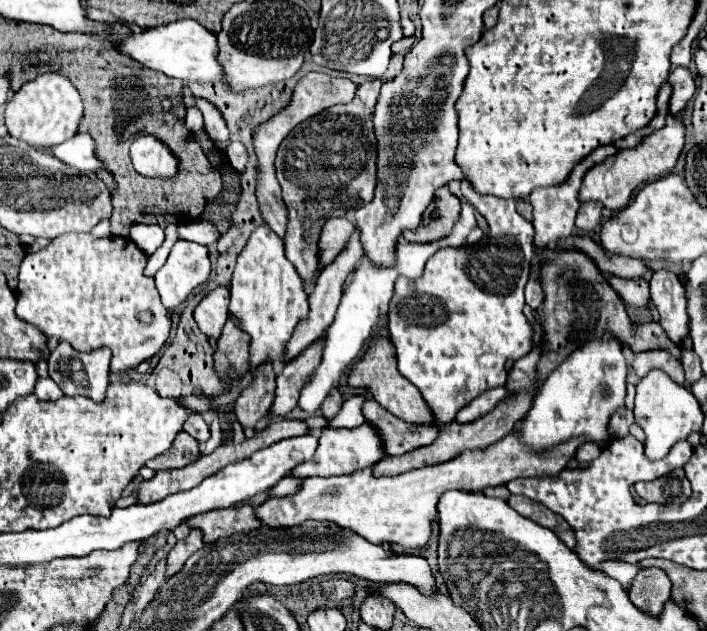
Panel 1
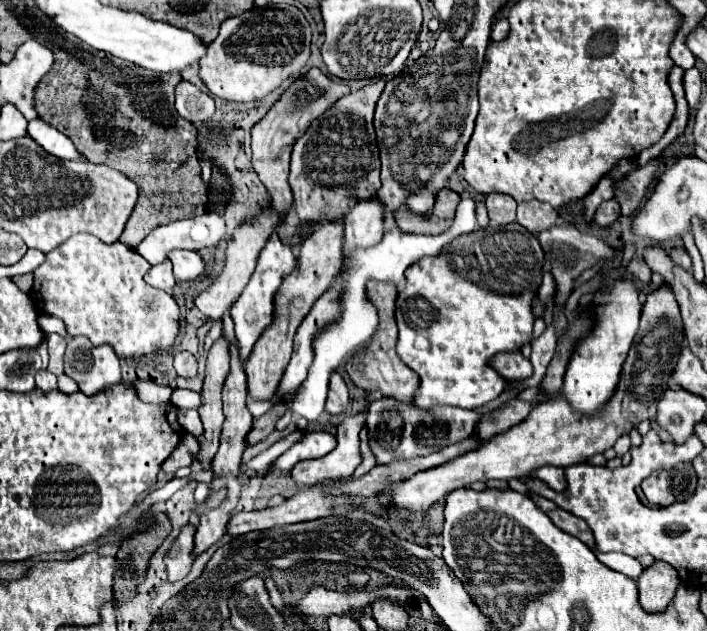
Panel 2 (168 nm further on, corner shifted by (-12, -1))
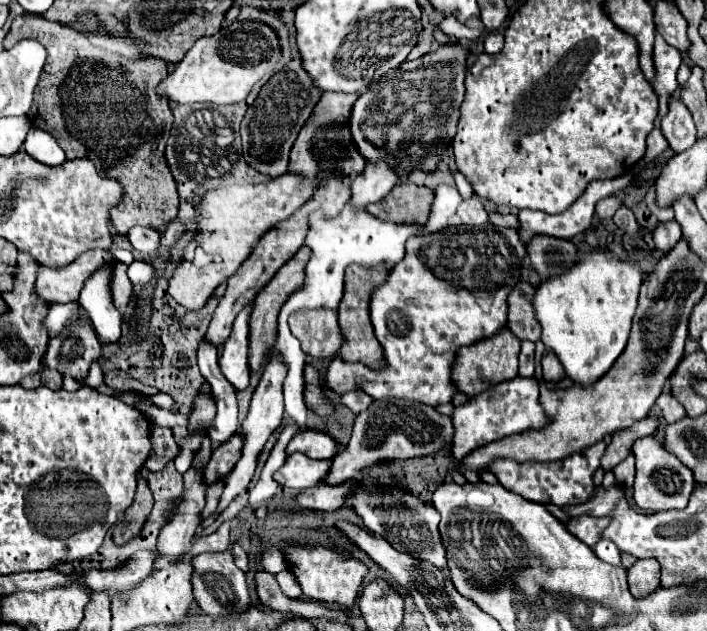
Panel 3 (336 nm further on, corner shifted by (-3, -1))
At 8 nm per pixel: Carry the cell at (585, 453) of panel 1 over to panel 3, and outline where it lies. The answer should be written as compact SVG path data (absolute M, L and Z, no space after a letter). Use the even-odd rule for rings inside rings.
M631 451L631 453L619 463L619 465L615 466L612 471L618 485L624 488L632 488L636 472L633 452Z

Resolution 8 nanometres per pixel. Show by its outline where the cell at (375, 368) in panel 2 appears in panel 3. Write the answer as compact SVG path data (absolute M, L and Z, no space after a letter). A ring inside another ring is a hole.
M349 265L345 269L345 289L343 289L343 299L339 303L339 321L341 321L341 329L345 333L347 343L341 347L339 355L345 361L359 361L365 363L371 369L383 369L383 351L379 341L375 339L373 333L373 325L369 319L369 297L373 287L377 287L379 283L383 283L387 277L387 267L385 265L375 265L375 269L363 269L361 265Z

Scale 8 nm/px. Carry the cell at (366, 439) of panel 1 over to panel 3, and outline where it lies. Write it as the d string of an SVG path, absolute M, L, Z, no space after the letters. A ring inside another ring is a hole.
M293 453L293 455L289 455L285 459L283 467L279 471L275 471L273 479L283 487L303 491L303 489L307 489L311 485L321 483L321 479L327 475L327 471L331 467L331 461L331 459L309 459L303 453Z

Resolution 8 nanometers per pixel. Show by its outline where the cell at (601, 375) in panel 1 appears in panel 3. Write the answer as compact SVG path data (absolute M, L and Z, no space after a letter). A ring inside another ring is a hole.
M593 251L561 275L543 279L533 295L535 317L543 329L541 341L561 361L565 375L577 385L599 381L623 353L633 315L637 309L639 287L645 279L639 263L621 261Z

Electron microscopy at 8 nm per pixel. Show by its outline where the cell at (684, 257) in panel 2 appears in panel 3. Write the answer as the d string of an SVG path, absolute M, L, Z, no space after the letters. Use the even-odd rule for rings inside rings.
M673 219L673 221L667 221L667 223L659 223L655 229L653 229L653 241L655 241L655 247L665 255L673 249L673 245L681 239L681 229L679 229L679 223Z

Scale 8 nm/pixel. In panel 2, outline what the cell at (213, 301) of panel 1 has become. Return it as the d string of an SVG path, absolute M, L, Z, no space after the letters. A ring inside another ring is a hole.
M268 209L268 211L264 211L264 213L260 213L260 215L256 217L256 223L252 223L252 225L246 223L246 225L242 225L242 227L234 233L234 237L228 241L226 267L224 267L224 271L222 271L220 277L214 281L214 285L210 285L210 287L208 287L204 293L200 293L200 295L196 297L196 301L194 301L196 307L198 307L206 317L218 321L218 319L222 319L222 315L234 305L234 301L240 297L242 289L246 287L250 275L254 273L258 253L262 251L266 239L270 237L270 233L274 231L274 227L276 227L278 223L280 223L280 217L276 215L276 211L274 211L274 209Z

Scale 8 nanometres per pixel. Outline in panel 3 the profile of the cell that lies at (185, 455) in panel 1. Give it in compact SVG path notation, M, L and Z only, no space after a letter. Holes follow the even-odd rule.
M151 425L151 445L151 455L145 461L145 467L151 471L161 471L169 461L175 459L179 451L171 429L159 425Z

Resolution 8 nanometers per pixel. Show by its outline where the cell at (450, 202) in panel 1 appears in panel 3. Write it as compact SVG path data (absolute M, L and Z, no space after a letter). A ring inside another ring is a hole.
M405 181L399 183L383 201L367 205L367 211L383 221L423 225L431 209L431 201L433 201L431 189Z

